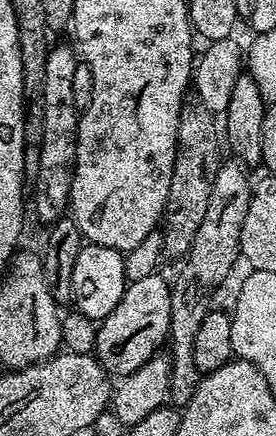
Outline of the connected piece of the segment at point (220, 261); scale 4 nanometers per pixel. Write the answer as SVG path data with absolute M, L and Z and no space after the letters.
M223 163L218 169L204 222L200 222L200 230L196 230L196 238L184 257L186 265L179 270L178 277L173 277L170 289L172 314L168 346L174 350L170 364L170 400L178 406L185 406L198 389L200 373L193 358L196 330L200 330L200 322L204 322L204 318L212 311L210 299L229 278L234 263L240 260L240 234L248 213L252 180L246 177L248 172L243 165L229 163Z

